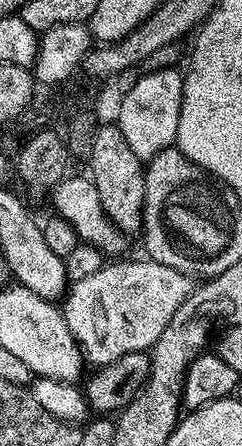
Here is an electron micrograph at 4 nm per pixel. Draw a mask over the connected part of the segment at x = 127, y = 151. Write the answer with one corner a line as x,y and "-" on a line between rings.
102,123
95,130
93,138
87,172
99,194
99,202
103,202
107,218
111,218
111,222
119,231
126,234
140,233
145,201
146,165
139,158
135,158
131,146
127,146
127,138
123,138
116,123

